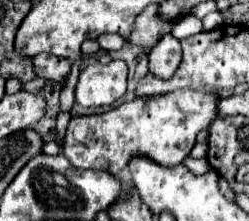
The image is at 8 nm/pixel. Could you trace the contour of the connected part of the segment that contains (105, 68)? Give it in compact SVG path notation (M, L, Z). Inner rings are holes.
M112 61L108 65L90 63L80 71L76 83L76 103L82 107L112 105L126 93L128 67L124 61Z

